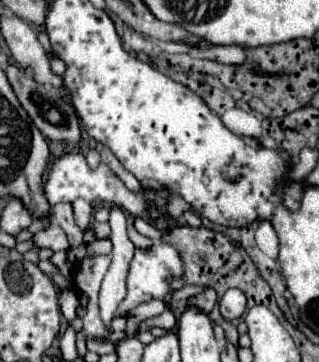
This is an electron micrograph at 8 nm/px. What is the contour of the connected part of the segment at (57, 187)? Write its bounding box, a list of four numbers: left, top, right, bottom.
[43,152,144,217]

